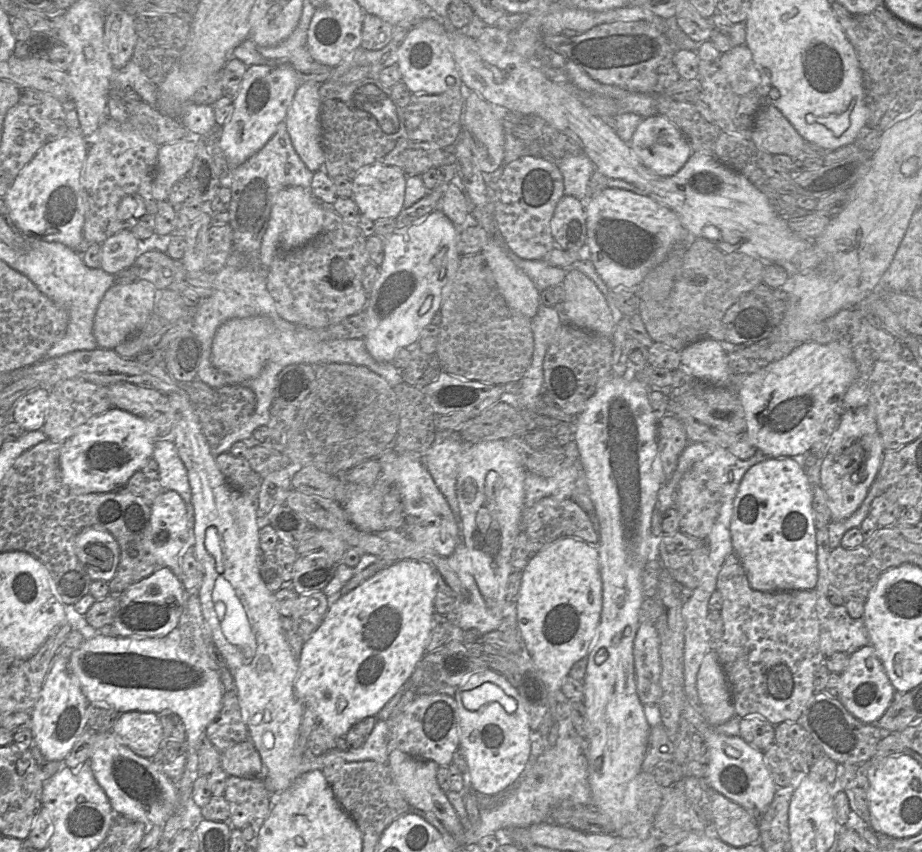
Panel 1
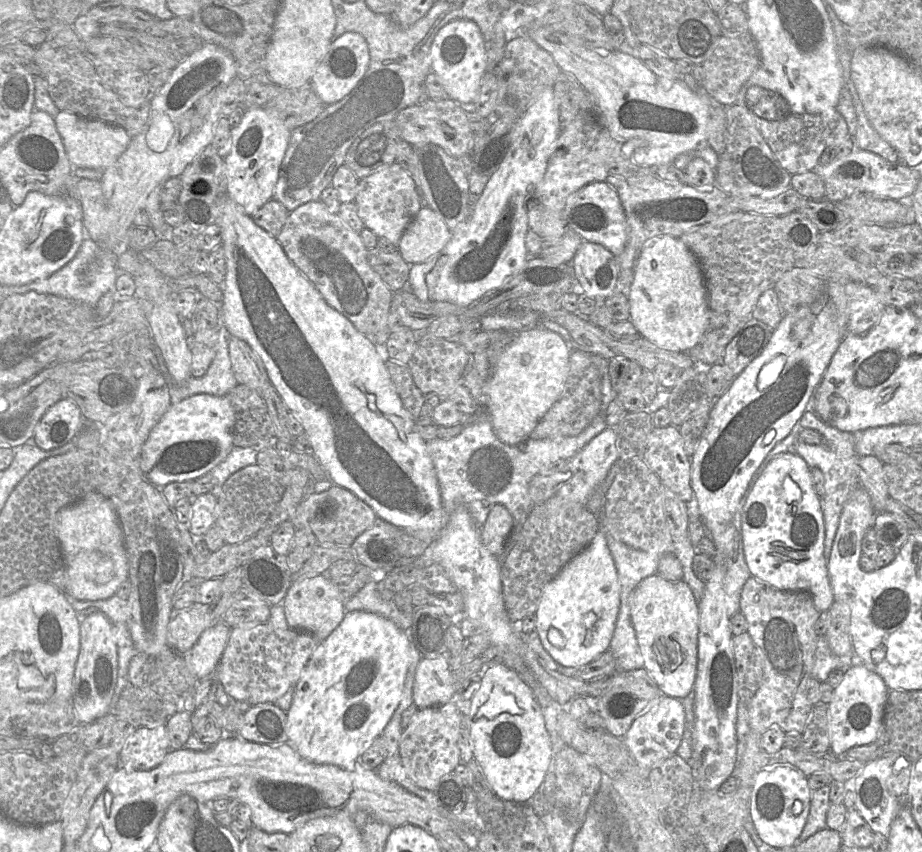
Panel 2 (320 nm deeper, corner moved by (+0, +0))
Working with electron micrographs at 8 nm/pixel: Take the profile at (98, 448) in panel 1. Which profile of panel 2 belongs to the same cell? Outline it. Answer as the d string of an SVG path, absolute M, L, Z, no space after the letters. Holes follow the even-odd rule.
M197 394L172 404L142 447L143 473L159 488L172 482L195 481L210 474L234 447L231 433L234 421L235 412L227 396Z

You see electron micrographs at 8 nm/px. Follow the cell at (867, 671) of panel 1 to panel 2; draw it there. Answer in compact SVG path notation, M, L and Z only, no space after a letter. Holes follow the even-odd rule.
M863 664L850 666L842 682L834 689L828 703L830 753L841 756L848 749L875 742L884 723L884 709L889 688L880 675Z

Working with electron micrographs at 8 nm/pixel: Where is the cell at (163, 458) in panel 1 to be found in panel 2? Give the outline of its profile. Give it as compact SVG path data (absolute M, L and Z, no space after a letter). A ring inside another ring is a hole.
M234 446L228 456L211 471L213 488L210 493L218 497L223 484L233 473L257 463L257 453L251 448Z

